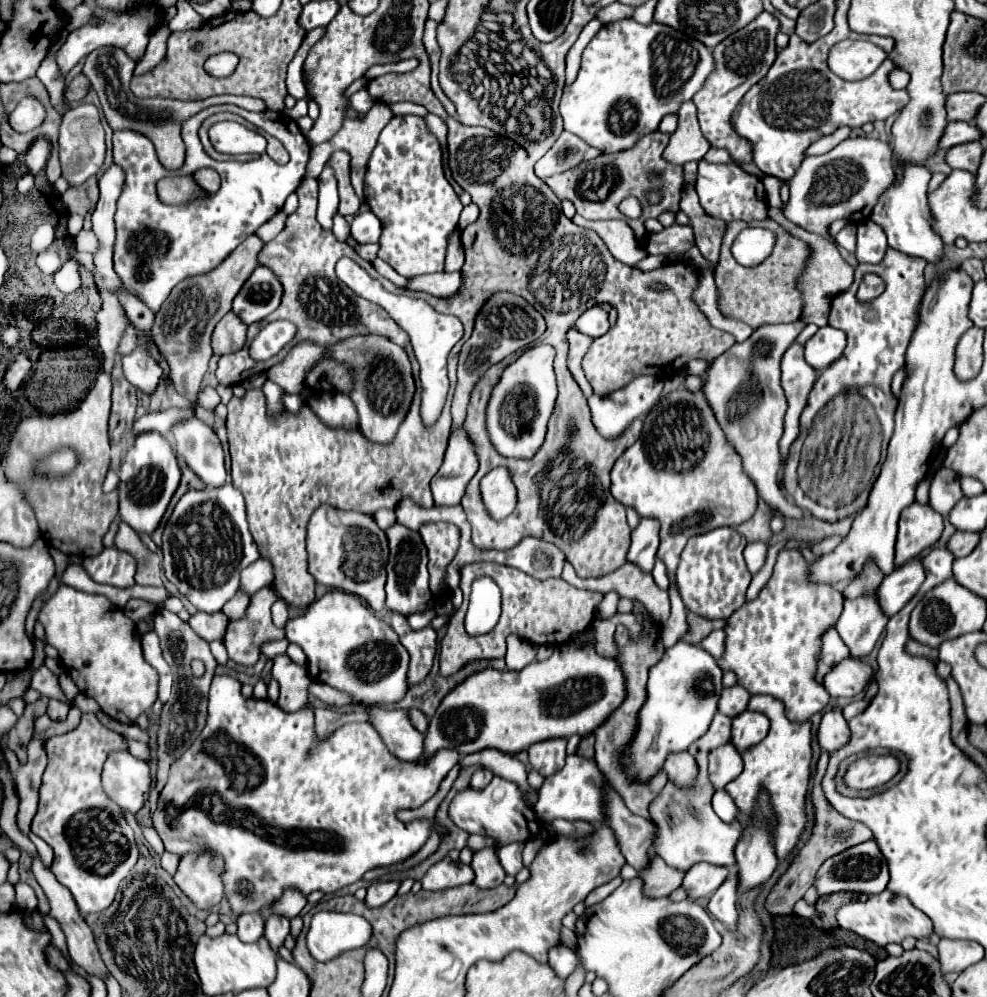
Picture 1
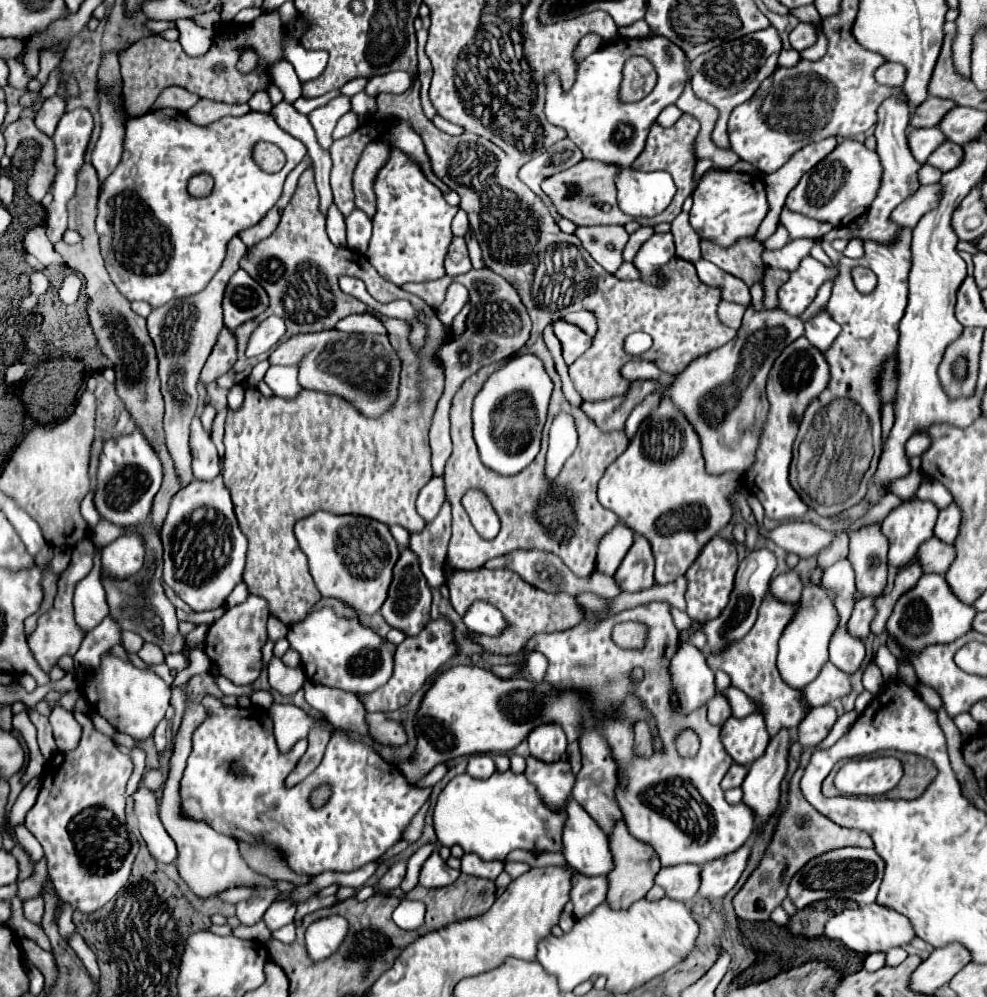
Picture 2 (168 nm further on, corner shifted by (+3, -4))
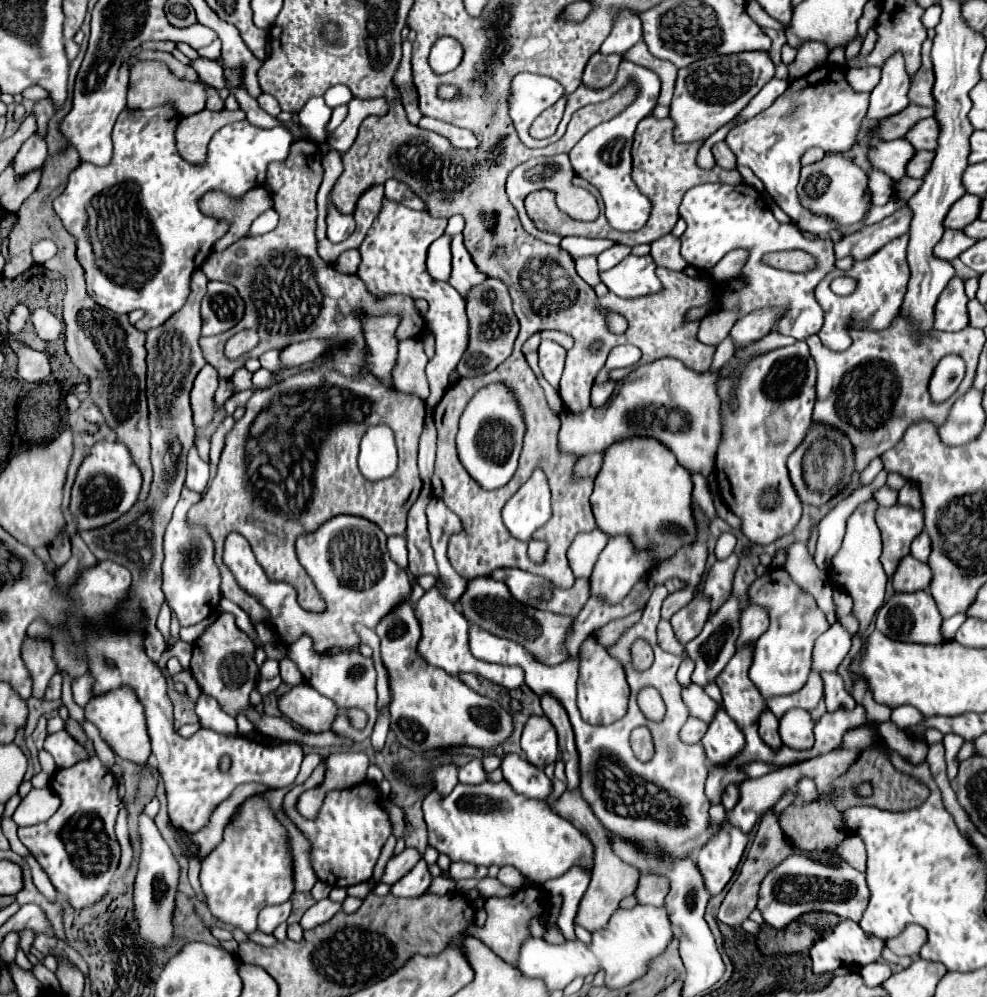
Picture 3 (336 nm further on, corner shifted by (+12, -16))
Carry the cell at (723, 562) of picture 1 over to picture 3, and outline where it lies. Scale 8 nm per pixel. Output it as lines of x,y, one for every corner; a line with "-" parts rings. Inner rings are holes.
699,590
691,600
691,604
675,612
671,618
671,626
675,630
675,636
681,640
681,644
693,640
701,632
709,616
711,616
711,600

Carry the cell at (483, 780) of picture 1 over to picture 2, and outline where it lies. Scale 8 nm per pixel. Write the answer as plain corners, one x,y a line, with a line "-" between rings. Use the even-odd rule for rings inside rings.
476,754
476,756
470,756
466,772
470,776
474,776
474,778
486,778
486,776
492,776
496,772
496,766
494,766
492,756
488,756
488,754

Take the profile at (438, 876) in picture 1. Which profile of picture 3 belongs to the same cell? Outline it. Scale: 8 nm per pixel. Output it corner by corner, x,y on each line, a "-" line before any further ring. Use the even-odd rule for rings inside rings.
421,858
409,874
405,874
397,884
391,886
391,894
393,896
403,896
403,898
417,898
417,896
421,896
429,890
431,880
433,878
429,874
427,862

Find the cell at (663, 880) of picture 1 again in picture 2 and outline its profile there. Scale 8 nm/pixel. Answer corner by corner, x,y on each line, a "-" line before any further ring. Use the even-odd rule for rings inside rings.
616,822
612,836
608,836
610,842
610,852
614,856
614,868
612,872
606,876
608,880
608,894
606,894
606,902
610,908
628,908
632,906
636,900
644,898
648,888
654,886
654,876
660,868
660,860
654,852
654,848
650,848
648,844
642,844
640,840
634,840
634,836
630,836
630,832
626,830
624,822

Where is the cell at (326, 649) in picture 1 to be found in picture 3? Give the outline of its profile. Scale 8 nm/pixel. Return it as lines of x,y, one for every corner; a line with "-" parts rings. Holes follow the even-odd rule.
305,634
301,638
297,638
297,642
287,646
287,656
289,656
289,660
293,660
297,664
299,672
303,674
303,680
309,686
313,686
315,690
319,690
319,694
331,698
339,706
339,709
360,708
365,710
367,726
363,730
355,730
347,716
337,716
337,720
333,722
333,728
331,728
333,732
347,736
355,742
363,742
365,738
371,736
375,720
377,720
377,708
375,708
375,704
377,704
377,692
375,692
377,672
375,672
371,658
361,656
357,650
341,650
337,654
329,654
329,652
319,654
313,648
311,636
305,636

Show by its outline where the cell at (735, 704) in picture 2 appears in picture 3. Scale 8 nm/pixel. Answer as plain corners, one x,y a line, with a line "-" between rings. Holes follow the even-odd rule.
691,684
683,690
683,700
689,706
691,716
701,718
705,722
713,722
713,716
717,714
717,708
721,708
721,704
717,704
713,698
709,698
705,694
705,690
697,684

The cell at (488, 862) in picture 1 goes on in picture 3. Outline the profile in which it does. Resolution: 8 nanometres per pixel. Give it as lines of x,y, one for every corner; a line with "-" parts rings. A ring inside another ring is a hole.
453,862
449,868
449,876
453,880
461,880
461,878
485,878
487,876
487,868
485,866
473,866
467,862

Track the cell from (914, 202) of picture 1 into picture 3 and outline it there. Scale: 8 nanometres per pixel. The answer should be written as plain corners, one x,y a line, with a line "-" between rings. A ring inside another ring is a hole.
893,54
885,66
883,76
877,88
871,92
871,102
867,110
867,120
871,128
875,128
881,120
895,116
897,112
909,106
907,90
909,90
909,76
905,72
905,62
901,54

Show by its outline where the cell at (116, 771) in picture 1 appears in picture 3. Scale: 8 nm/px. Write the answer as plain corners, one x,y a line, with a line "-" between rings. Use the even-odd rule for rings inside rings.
147,814
139,816
139,842
141,842
141,856
139,856
139,872
135,878
135,918
139,920
139,934
153,942
157,948
169,946
173,926
171,914
175,904
177,892
177,878
179,878
179,864
169,848
169,844
159,834
153,818
-
159,894
159,898
155,898

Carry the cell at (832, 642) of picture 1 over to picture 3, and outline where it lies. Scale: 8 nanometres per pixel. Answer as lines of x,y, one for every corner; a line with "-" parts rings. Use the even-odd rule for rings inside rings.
771,568
767,576
757,578
749,590
749,596
753,604
767,608
771,616
767,632
757,640
749,678
765,698
793,694
805,686
805,680
813,666
815,640
829,628
829,622
817,610
815,600
809,594
801,592
801,588
783,568

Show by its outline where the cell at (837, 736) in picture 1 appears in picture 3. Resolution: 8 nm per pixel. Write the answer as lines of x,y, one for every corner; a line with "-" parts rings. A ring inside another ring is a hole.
795,708
789,710
781,720
779,720
779,734
785,746
793,750
809,750
813,746
813,724
815,720
807,710

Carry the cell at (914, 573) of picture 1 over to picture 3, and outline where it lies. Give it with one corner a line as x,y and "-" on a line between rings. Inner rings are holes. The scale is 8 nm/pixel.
835,622
827,632
823,632
813,650
813,668
817,672
833,672
843,662
851,648
851,638
847,634
847,628
839,622

